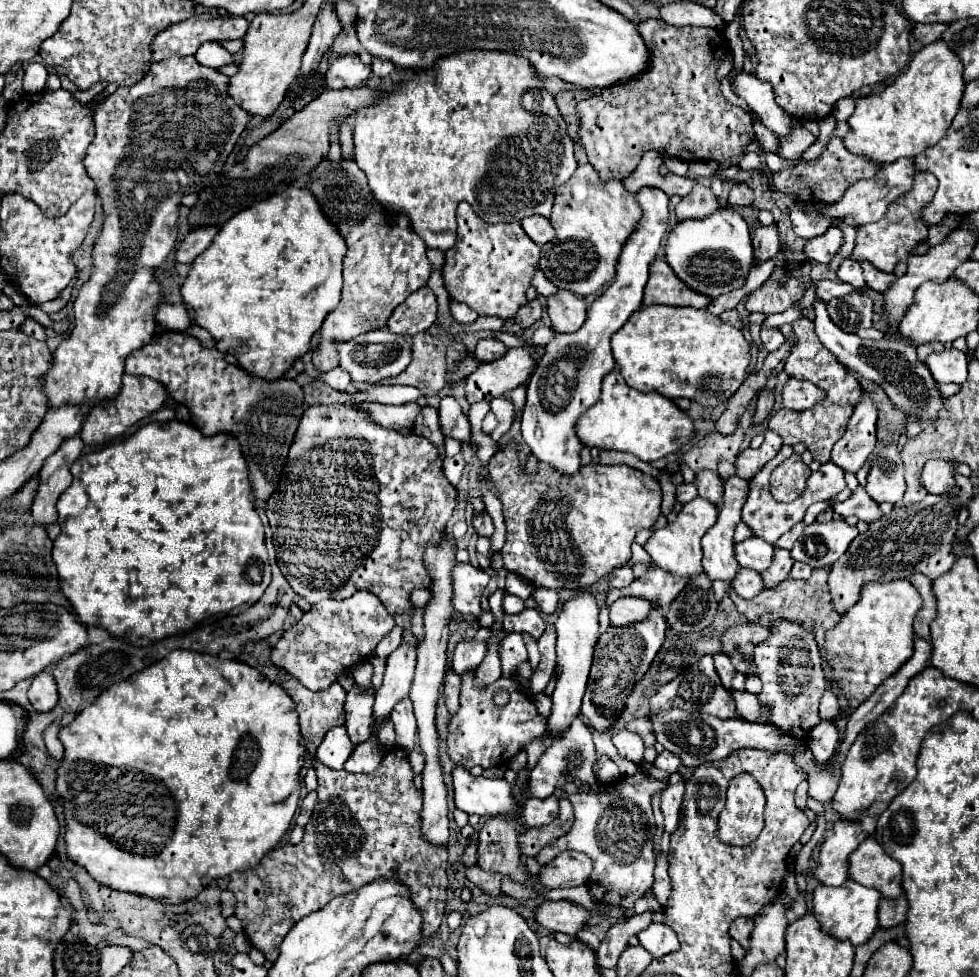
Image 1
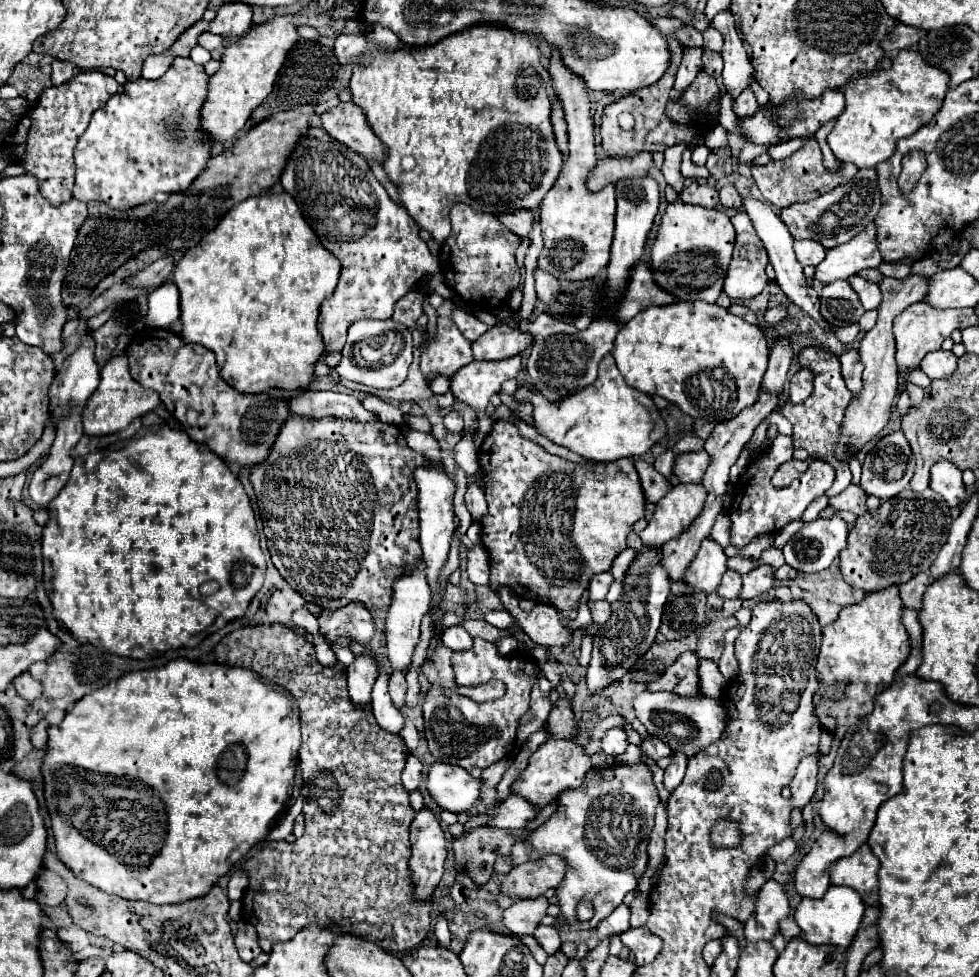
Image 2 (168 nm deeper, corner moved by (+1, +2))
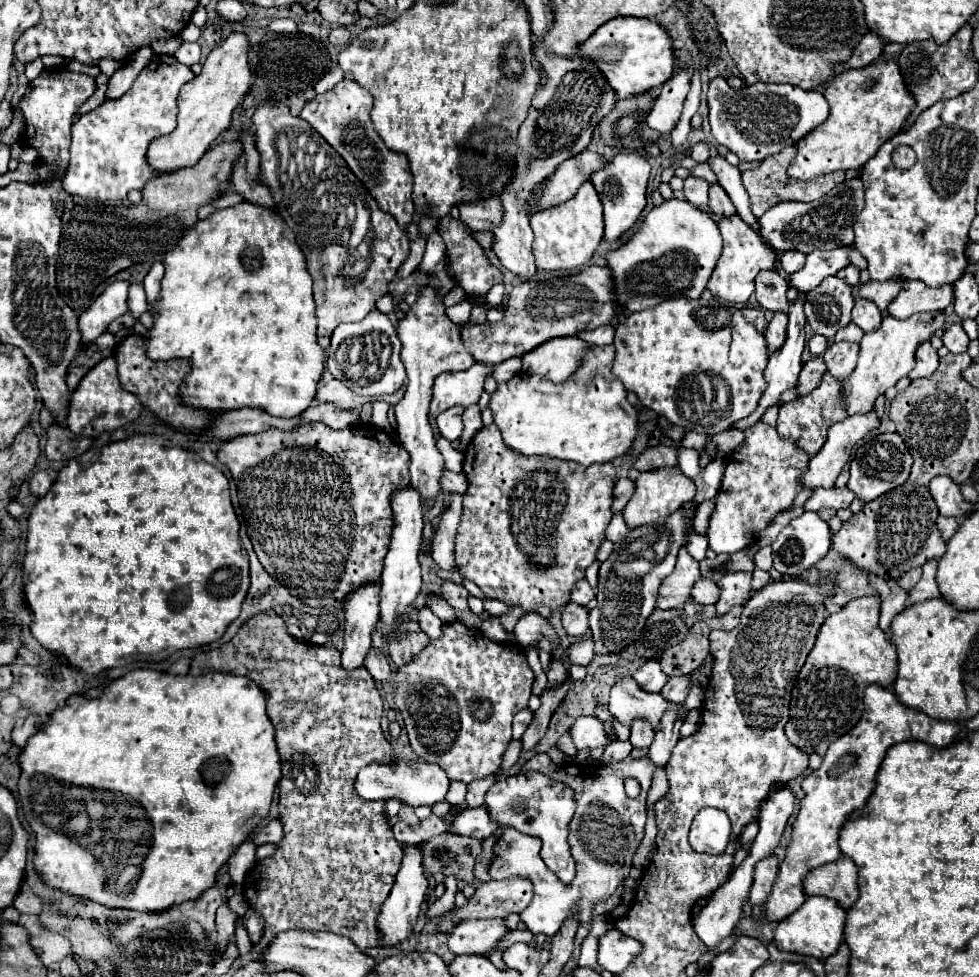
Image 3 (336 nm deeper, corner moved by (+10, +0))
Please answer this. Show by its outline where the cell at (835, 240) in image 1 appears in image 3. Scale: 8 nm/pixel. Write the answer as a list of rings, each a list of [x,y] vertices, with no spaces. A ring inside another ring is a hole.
[[[785,252],[785,254],[781,256],[781,266],[783,266],[783,270],[789,272],[789,274],[801,270],[803,264],[805,264],[805,254],[803,254],[803,252]]]

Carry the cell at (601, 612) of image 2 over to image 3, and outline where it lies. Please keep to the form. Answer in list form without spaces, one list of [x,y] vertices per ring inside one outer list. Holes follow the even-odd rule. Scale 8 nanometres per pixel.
[[[569,602],[563,610],[563,628],[569,636],[583,636],[589,630],[589,608]]]

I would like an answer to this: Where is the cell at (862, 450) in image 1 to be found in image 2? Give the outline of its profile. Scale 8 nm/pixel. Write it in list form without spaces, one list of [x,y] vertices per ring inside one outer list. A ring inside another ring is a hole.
[[[850,348],[850,350],[846,350],[842,356],[838,356],[838,360],[840,360],[840,364],[842,364],[844,382],[846,382],[846,386],[852,390],[854,396],[862,390],[862,370],[864,370],[864,364],[860,362],[858,352],[860,352],[858,348]]]

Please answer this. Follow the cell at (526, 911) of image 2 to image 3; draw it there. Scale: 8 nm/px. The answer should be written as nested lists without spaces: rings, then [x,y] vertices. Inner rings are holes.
[[[505,918],[491,920],[463,920],[455,926],[449,936],[449,950],[453,954],[481,954],[487,956],[489,950],[509,934]]]

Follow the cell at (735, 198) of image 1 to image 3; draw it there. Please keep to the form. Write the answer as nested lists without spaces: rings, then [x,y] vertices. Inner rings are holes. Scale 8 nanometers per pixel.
[[[713,184],[709,188],[709,208],[713,214],[721,214],[721,216],[731,216],[735,214],[735,206],[733,202],[729,200],[727,192],[719,186],[719,184]]]

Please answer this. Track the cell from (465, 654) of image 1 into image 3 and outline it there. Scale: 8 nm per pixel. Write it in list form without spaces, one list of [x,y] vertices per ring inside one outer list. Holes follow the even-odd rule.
[[[429,608],[419,610],[419,624],[421,624],[421,630],[423,630],[429,638],[437,638],[437,636],[441,636],[443,626],[445,626],[445,622],[439,620]]]

